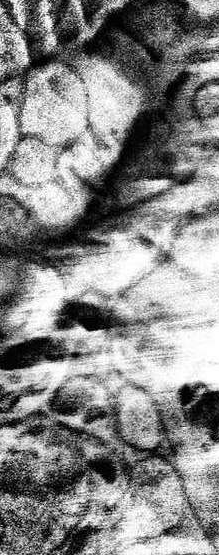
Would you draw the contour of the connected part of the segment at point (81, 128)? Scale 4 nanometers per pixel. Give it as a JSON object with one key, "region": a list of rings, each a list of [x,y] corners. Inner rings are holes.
{"region":[[[54,59],[47,60],[44,64],[36,63],[27,72],[21,98],[21,133],[29,138],[42,138],[52,146],[64,148],[66,144],[84,139],[89,133],[89,94],[85,90],[85,82],[81,82],[81,74],[77,74],[77,70],[73,70],[66,60]]]}

